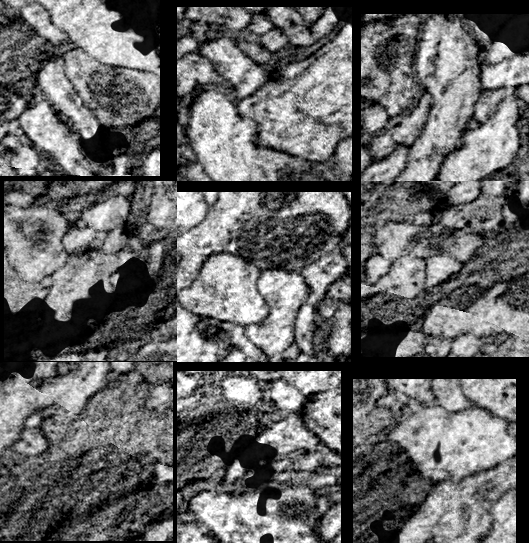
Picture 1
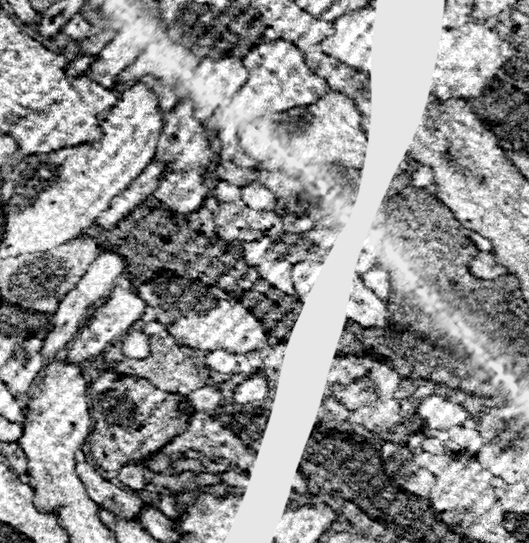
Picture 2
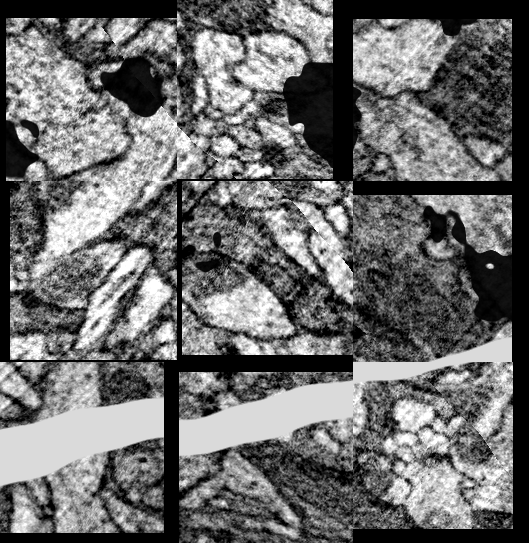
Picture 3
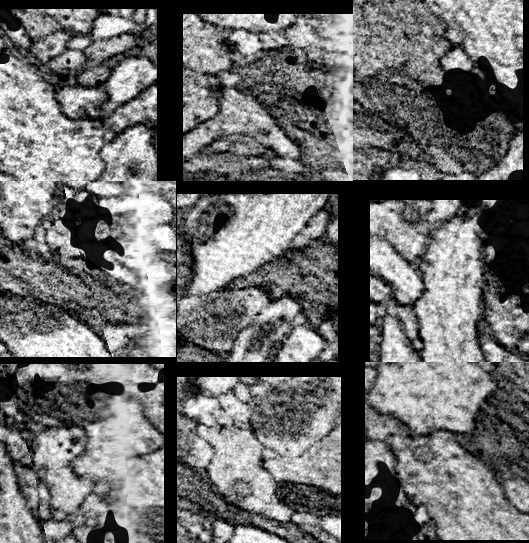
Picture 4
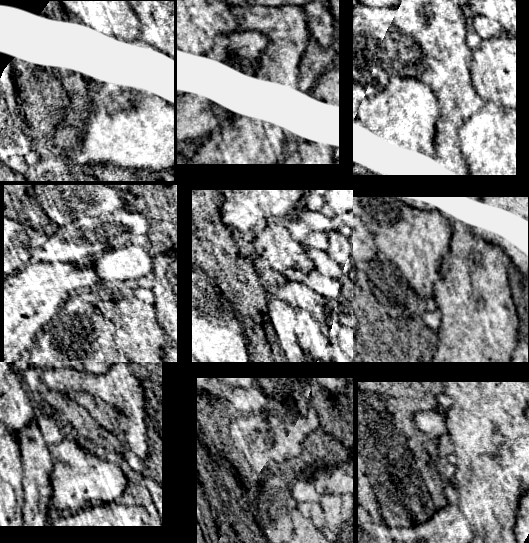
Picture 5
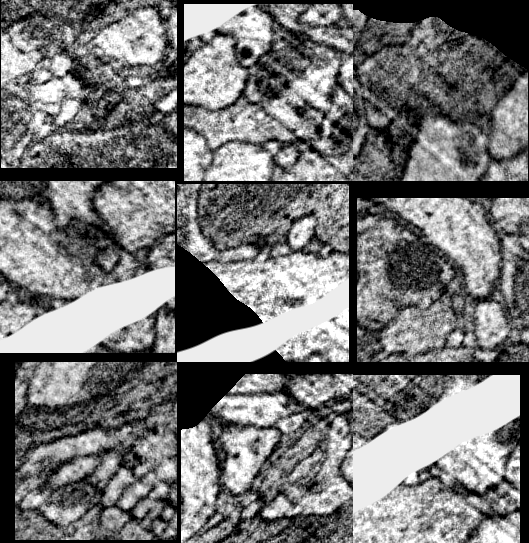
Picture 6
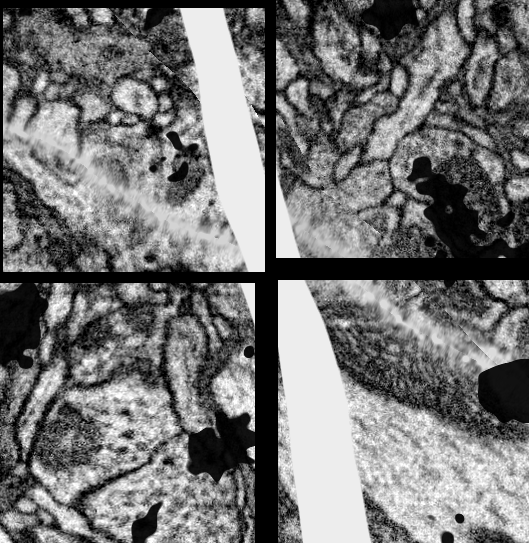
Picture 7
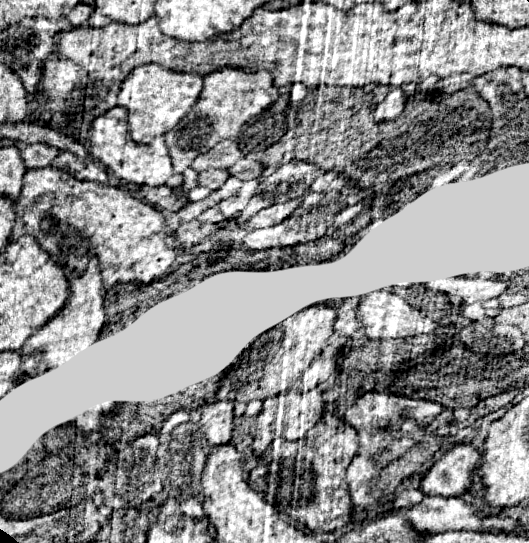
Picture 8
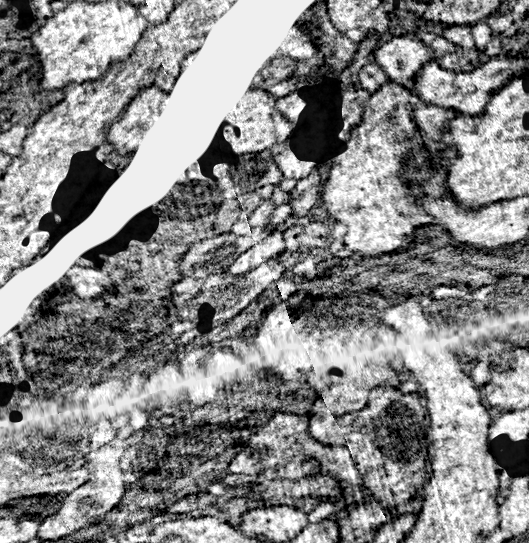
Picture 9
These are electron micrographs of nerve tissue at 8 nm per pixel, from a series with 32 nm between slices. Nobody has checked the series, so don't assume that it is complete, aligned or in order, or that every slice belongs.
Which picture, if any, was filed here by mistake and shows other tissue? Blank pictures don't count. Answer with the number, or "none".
7

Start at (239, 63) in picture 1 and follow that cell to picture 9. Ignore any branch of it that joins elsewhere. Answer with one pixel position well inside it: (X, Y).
(401, 57)

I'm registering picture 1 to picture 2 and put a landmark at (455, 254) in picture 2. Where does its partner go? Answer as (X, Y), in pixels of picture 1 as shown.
(63, 432)

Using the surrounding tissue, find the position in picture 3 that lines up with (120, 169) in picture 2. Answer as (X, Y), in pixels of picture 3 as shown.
(147, 176)

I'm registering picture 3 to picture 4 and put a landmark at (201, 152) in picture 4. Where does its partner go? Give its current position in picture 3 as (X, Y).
(204, 509)

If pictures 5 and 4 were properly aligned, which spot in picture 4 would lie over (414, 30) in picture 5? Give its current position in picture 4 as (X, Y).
(79, 378)

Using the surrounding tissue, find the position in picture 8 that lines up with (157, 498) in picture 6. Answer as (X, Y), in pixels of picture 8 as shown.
(200, 188)

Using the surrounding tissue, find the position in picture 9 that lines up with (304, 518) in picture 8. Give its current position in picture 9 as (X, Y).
(419, 468)

